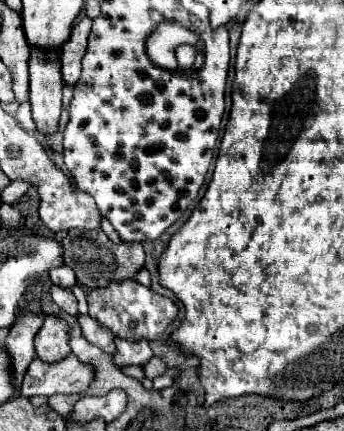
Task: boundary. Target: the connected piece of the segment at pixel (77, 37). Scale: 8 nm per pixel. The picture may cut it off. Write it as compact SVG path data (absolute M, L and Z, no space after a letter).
M83 17L81 21L75 23L69 39L61 47L59 63L61 63L61 75L65 85L75 85L81 75L81 59L83 51L87 49L87 37L91 29L91 19Z

